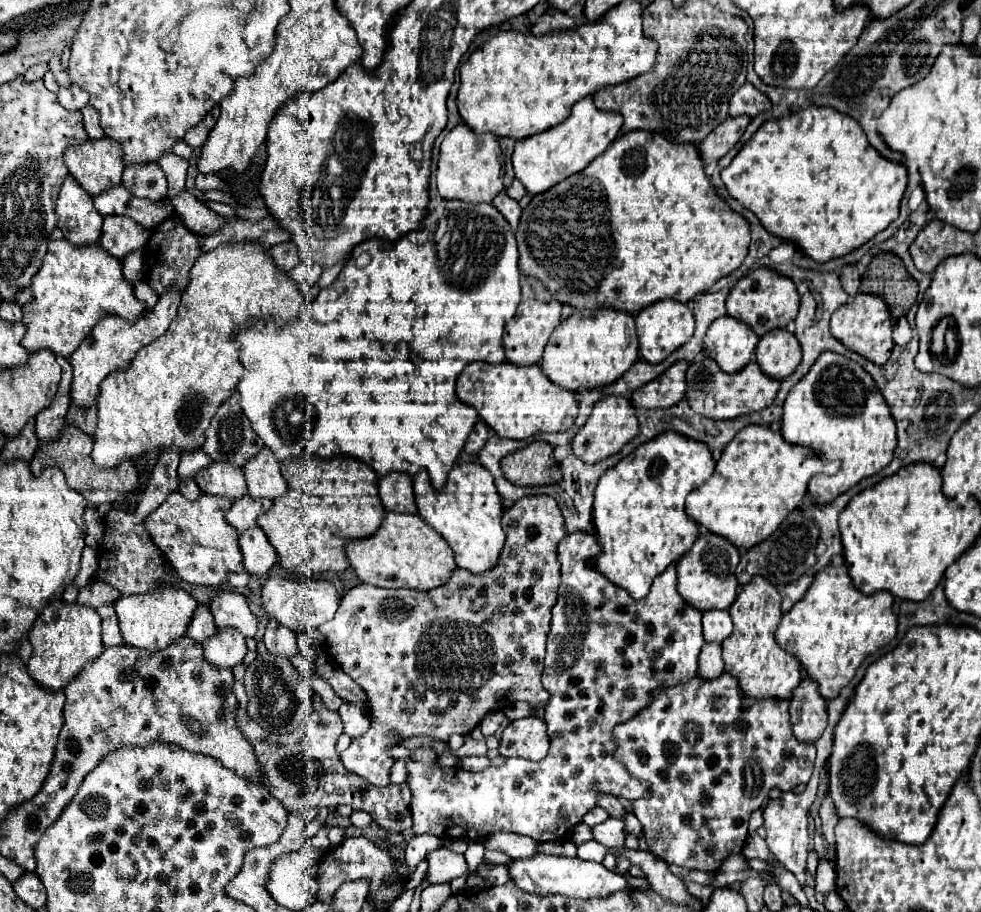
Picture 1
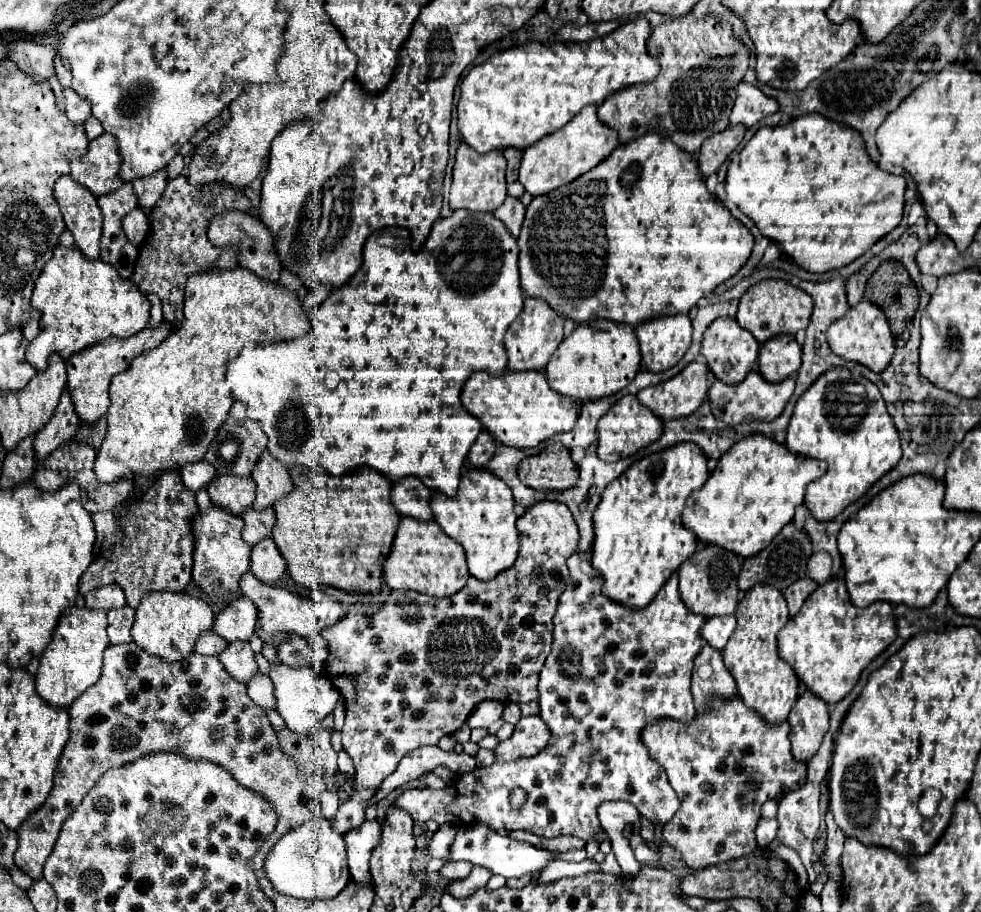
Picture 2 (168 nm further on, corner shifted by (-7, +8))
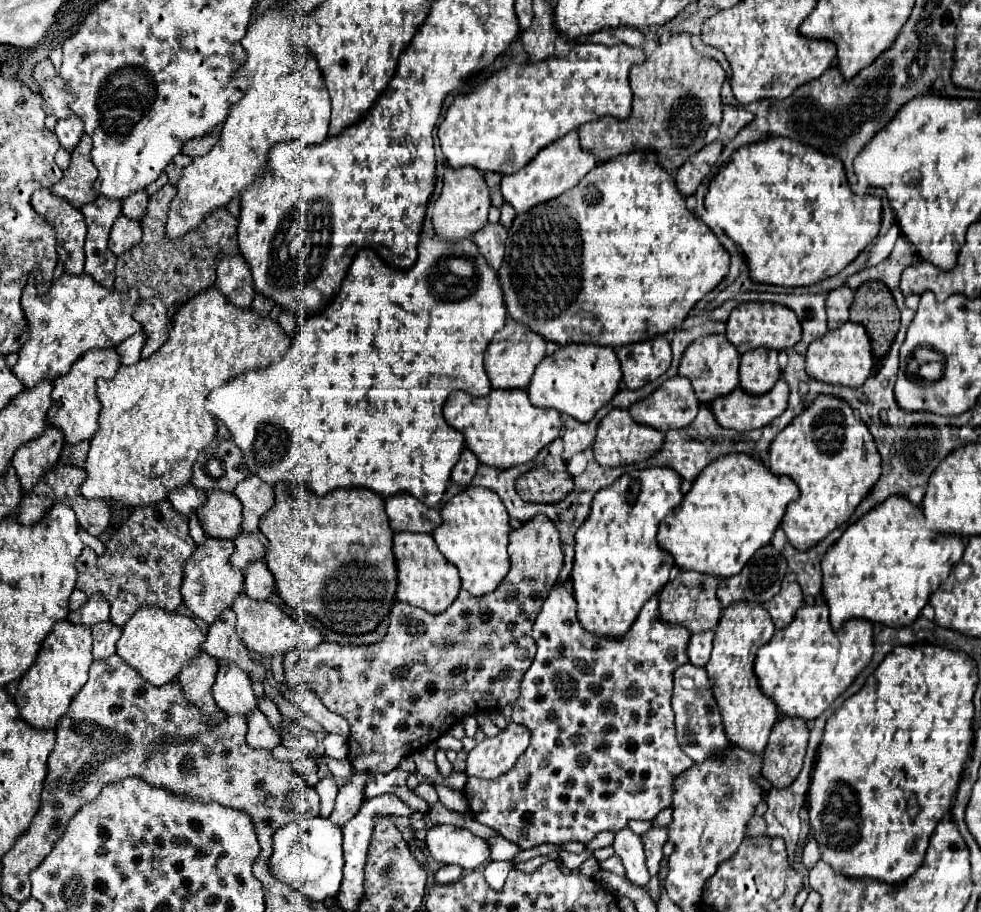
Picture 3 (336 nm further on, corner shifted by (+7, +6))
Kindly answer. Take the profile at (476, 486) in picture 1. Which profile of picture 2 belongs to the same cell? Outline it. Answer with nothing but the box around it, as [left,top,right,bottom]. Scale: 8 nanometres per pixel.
[430,468,520,582]

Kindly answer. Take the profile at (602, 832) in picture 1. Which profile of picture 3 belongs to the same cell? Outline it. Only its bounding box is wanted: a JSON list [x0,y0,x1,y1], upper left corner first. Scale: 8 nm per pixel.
[612,828,650,884]

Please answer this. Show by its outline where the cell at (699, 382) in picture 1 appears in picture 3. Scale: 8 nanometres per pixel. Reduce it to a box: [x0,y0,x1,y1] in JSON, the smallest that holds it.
[710,380,788,432]

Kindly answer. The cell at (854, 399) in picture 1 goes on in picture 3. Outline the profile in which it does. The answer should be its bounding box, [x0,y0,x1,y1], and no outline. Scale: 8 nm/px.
[770,394,882,550]

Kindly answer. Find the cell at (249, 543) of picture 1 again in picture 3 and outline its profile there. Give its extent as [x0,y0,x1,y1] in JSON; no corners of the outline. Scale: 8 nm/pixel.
[244,560,274,600]

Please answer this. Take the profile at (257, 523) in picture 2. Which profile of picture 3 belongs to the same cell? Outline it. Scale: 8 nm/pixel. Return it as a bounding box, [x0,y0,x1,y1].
[230,530,268,570]

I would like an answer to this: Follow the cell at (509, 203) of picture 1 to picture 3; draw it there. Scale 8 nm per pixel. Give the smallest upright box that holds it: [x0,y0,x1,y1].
[472,222,506,270]

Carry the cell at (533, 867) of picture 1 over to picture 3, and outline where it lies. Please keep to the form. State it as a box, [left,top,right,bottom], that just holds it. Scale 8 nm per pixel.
[426,826,492,870]

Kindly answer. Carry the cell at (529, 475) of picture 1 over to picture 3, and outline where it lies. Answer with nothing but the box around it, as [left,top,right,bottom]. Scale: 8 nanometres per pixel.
[516,456,574,504]

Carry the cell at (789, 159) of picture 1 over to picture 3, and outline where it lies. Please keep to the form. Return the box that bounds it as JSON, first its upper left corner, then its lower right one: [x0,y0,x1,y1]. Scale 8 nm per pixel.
[704,136,882,286]

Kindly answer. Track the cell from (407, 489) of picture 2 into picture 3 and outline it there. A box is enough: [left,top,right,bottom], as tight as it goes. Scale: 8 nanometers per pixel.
[384,496,440,532]

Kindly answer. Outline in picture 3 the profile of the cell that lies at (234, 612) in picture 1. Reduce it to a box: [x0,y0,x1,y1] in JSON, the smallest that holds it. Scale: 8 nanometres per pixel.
[202,608,264,680]

